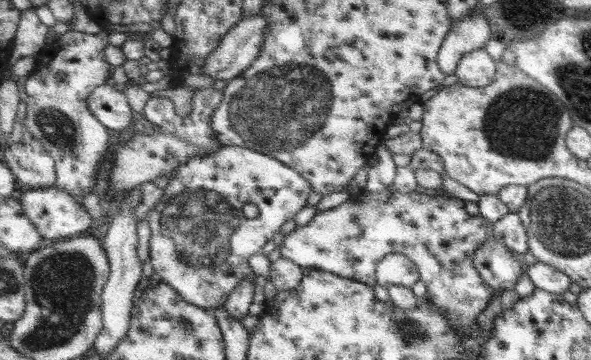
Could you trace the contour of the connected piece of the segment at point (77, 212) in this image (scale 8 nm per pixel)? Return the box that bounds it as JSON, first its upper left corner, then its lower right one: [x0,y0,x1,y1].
[19,187,93,243]

